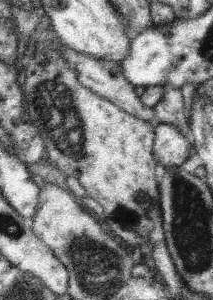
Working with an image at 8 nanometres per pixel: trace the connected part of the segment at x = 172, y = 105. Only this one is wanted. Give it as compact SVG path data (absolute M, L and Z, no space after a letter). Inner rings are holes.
M162 85L162 90L164 90L164 97L154 107L157 121L172 124L180 130L186 139L190 139L192 131L188 126L188 112L184 109L181 91L168 85Z

